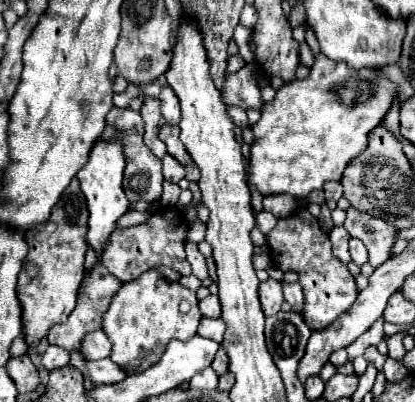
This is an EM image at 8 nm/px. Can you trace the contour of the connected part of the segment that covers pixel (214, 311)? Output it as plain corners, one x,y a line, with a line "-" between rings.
209,295
205,299
199,301
199,309
205,317
211,317
211,319
219,319
221,317
221,305
219,305
219,297
217,295

